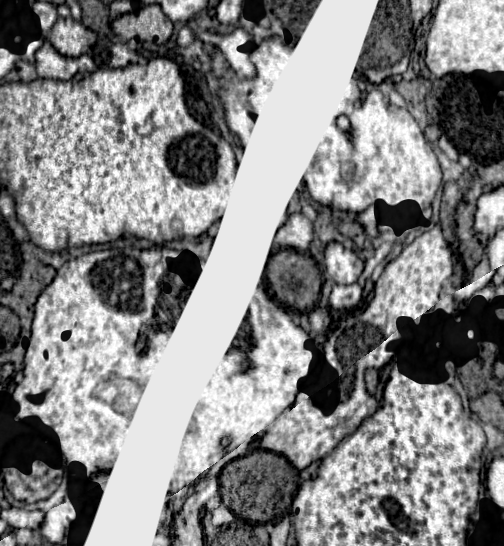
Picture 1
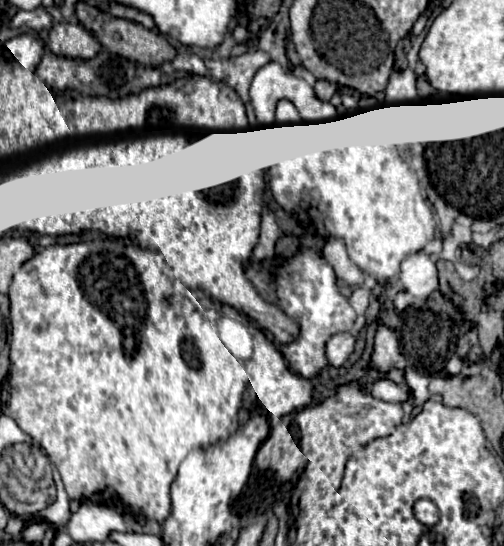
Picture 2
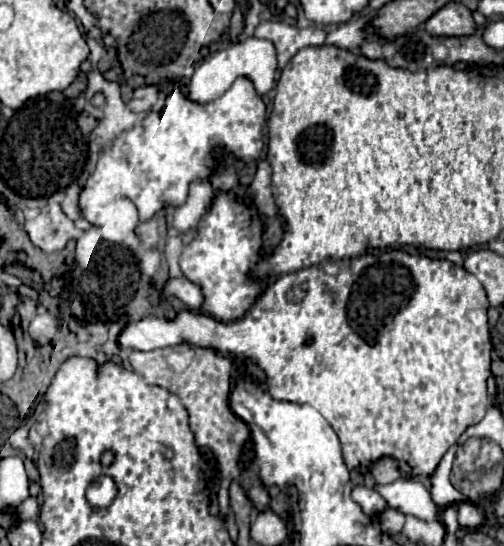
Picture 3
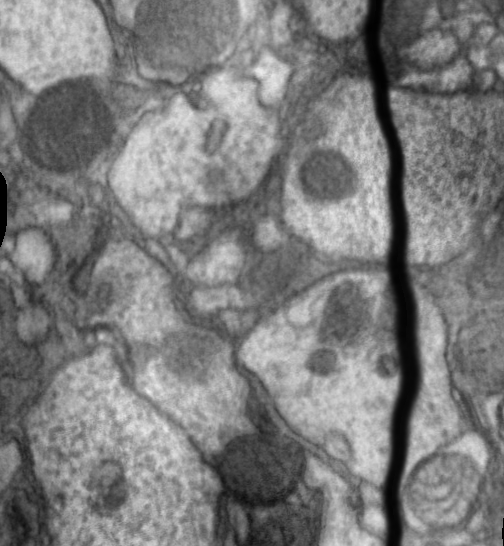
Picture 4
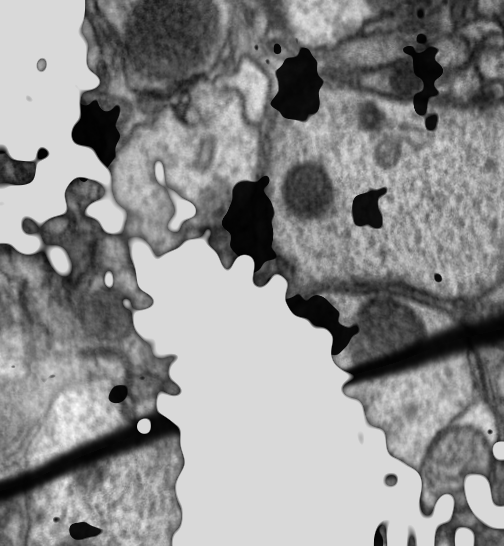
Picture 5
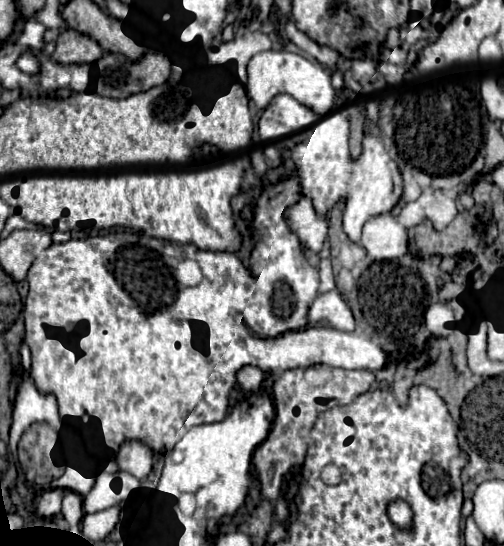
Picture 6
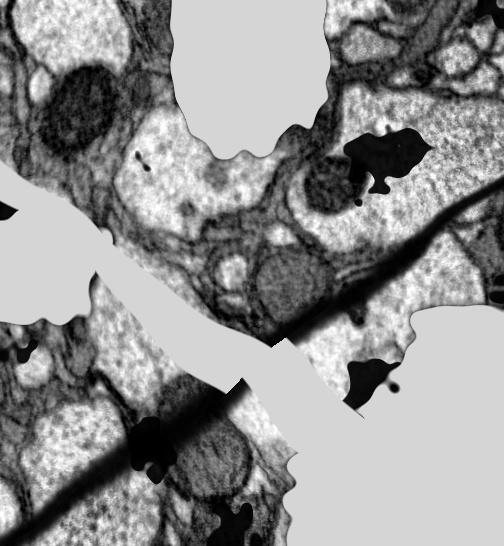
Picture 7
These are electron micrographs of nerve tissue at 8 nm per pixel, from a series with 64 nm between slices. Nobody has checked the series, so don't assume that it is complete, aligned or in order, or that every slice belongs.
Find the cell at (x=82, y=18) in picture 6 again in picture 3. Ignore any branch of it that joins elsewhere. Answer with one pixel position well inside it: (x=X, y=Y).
(x=406, y=13)

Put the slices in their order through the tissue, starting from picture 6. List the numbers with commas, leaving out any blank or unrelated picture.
6, 3, 2, 5, 4, 1, 7

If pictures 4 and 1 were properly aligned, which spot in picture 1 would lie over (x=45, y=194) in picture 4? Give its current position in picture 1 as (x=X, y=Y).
(x=503, y=190)

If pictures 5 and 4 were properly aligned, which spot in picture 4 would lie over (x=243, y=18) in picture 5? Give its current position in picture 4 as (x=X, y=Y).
(x=263, y=10)

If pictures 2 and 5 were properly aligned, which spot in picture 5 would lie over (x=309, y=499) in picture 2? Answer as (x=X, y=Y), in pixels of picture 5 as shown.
(x=175, y=457)

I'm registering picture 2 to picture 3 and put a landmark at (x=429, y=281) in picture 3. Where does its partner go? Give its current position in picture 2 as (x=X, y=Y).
(x=67, y=271)

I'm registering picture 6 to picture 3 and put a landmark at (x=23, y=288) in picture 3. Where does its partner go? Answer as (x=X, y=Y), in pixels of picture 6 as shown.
(x=458, y=276)

